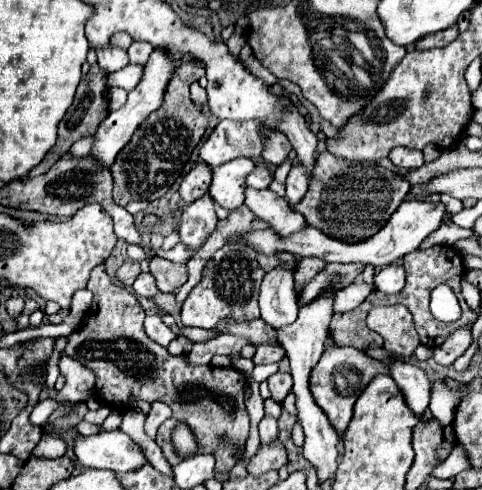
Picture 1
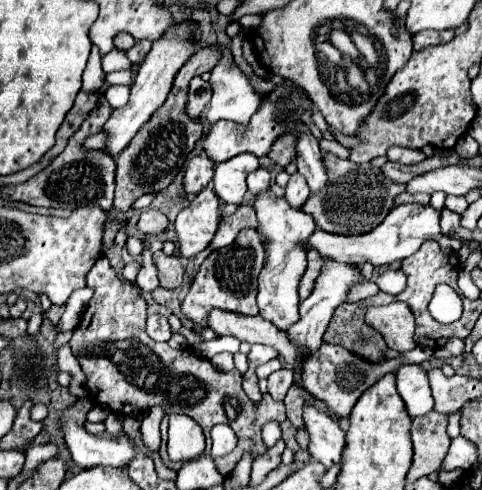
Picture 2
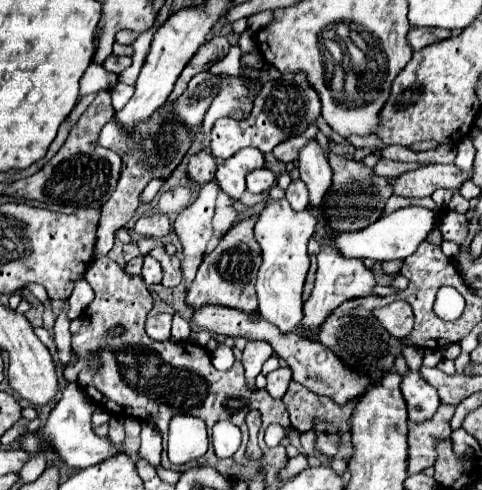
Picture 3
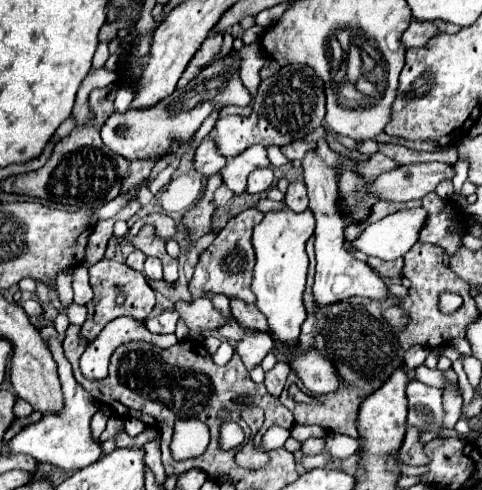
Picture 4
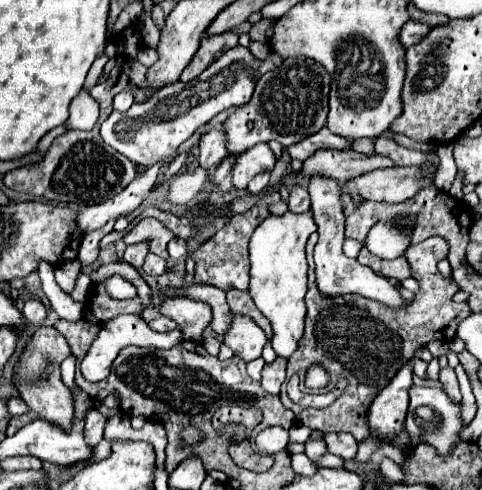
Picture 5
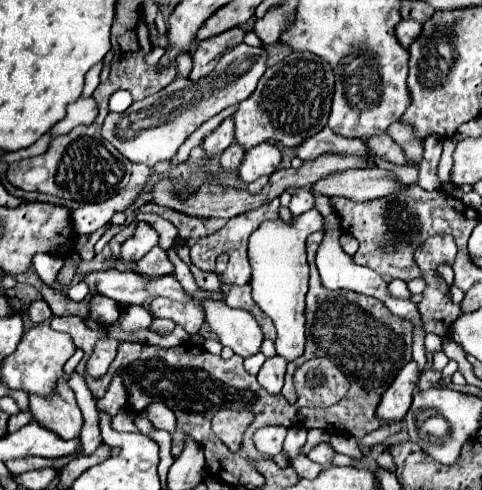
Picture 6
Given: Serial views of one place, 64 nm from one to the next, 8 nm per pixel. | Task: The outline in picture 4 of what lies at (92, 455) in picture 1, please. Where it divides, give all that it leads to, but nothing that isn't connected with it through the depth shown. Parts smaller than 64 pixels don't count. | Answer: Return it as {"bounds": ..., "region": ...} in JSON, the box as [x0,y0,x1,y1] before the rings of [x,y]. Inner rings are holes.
{"bounds":[2,340,102,470],"region":[[[50,340],[50,352],[54,354],[58,362],[58,374],[60,374],[60,382],[64,388],[64,398],[66,402],[70,402],[70,408],[64,408],[60,416],[42,416],[38,422],[28,424],[10,442],[4,444],[2,452],[4,454],[28,454],[36,458],[38,462],[48,462],[64,470],[78,470],[88,464],[94,464],[102,456],[100,444],[94,442],[90,436],[90,419],[98,411],[99,404],[74,380],[72,364],[62,352],[62,342]]]}

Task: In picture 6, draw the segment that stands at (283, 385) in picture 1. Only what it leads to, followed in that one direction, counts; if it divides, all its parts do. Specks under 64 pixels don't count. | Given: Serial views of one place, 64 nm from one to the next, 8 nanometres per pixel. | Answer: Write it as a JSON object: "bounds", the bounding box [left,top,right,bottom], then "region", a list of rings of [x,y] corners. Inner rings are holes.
{"bounds":[256,356,286,394],"region":[[[272,356],[272,358],[266,358],[256,378],[264,390],[278,394],[284,384],[284,374],[286,374],[286,360],[280,356]]]}

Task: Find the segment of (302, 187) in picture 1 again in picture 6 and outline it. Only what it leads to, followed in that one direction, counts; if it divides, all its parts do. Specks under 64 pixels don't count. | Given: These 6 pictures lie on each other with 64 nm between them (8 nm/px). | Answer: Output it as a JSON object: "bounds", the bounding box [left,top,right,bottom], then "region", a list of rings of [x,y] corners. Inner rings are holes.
{"bounds":[290,188,314,216],"region":[[[300,188],[300,190],[294,190],[292,192],[292,202],[290,202],[290,212],[300,216],[304,212],[308,212],[310,208],[314,206],[314,194],[306,188]]]}

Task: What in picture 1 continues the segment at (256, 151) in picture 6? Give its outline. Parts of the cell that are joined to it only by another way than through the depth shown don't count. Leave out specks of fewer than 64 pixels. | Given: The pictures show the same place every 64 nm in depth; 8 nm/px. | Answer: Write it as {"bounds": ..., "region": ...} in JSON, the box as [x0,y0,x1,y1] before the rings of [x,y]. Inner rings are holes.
{"bounds":[210,158,254,210],"region":[[[236,158],[222,166],[216,166],[212,172],[210,196],[224,208],[234,210],[244,204],[246,176],[254,170],[252,158]]]}

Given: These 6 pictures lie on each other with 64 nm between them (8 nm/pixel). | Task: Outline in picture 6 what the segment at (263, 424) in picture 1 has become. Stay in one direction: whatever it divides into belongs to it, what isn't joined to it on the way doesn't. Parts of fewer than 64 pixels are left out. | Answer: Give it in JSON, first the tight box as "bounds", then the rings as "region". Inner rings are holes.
{"bounds":[254,426,286,456],"region":[[[262,426],[254,432],[254,444],[262,454],[274,456],[280,452],[284,436],[286,436],[284,426]]]}

